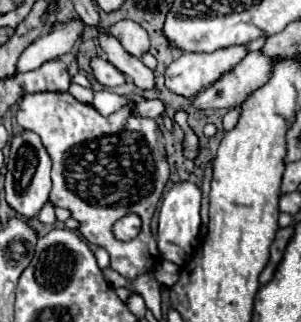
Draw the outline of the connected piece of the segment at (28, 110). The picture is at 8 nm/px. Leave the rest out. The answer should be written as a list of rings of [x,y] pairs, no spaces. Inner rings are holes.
[[[33,93],[25,95],[19,111],[17,111],[17,123],[33,131],[41,137],[41,143],[45,145],[53,167],[51,167],[51,181],[53,189],[49,195],[49,203],[57,207],[65,207],[71,211],[71,217],[79,221],[79,231],[81,235],[103,249],[109,251],[111,255],[111,267],[121,273],[127,279],[135,279],[141,273],[151,271],[161,263],[157,243],[151,235],[149,223],[151,215],[157,209],[157,203],[163,195],[163,187],[169,179],[169,165],[165,161],[165,147],[163,147],[163,135],[153,119],[143,119],[143,117],[133,117],[131,115],[131,105],[115,111],[109,117],[103,117],[95,107],[79,103],[71,93]],[[137,213],[141,217],[141,231],[135,239],[131,241],[119,241],[113,235],[113,225],[117,219]]]

